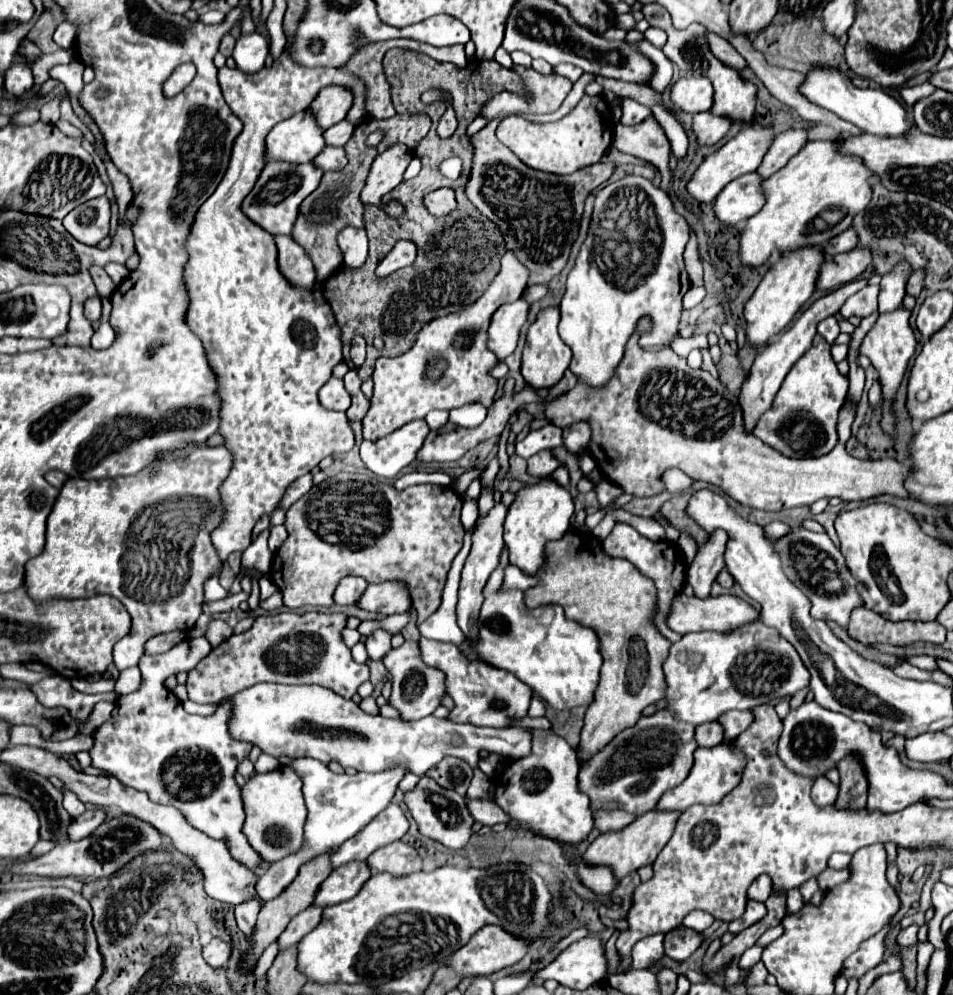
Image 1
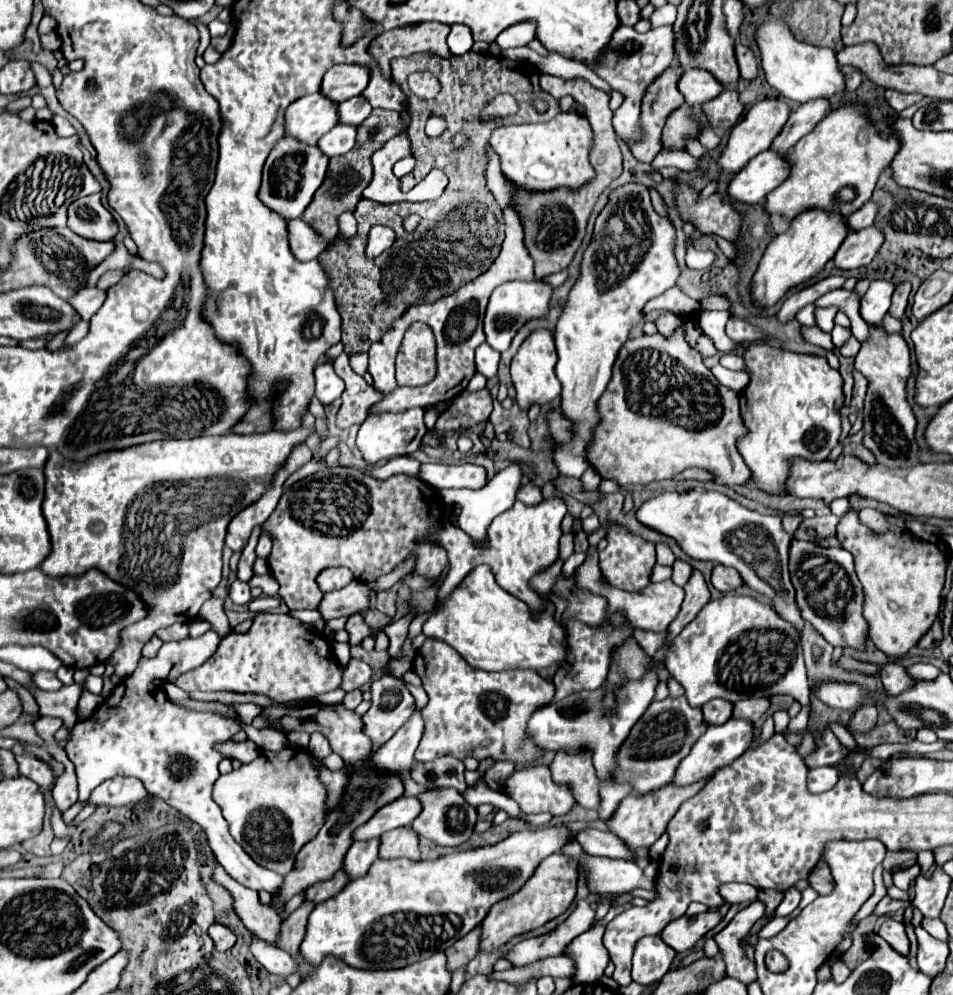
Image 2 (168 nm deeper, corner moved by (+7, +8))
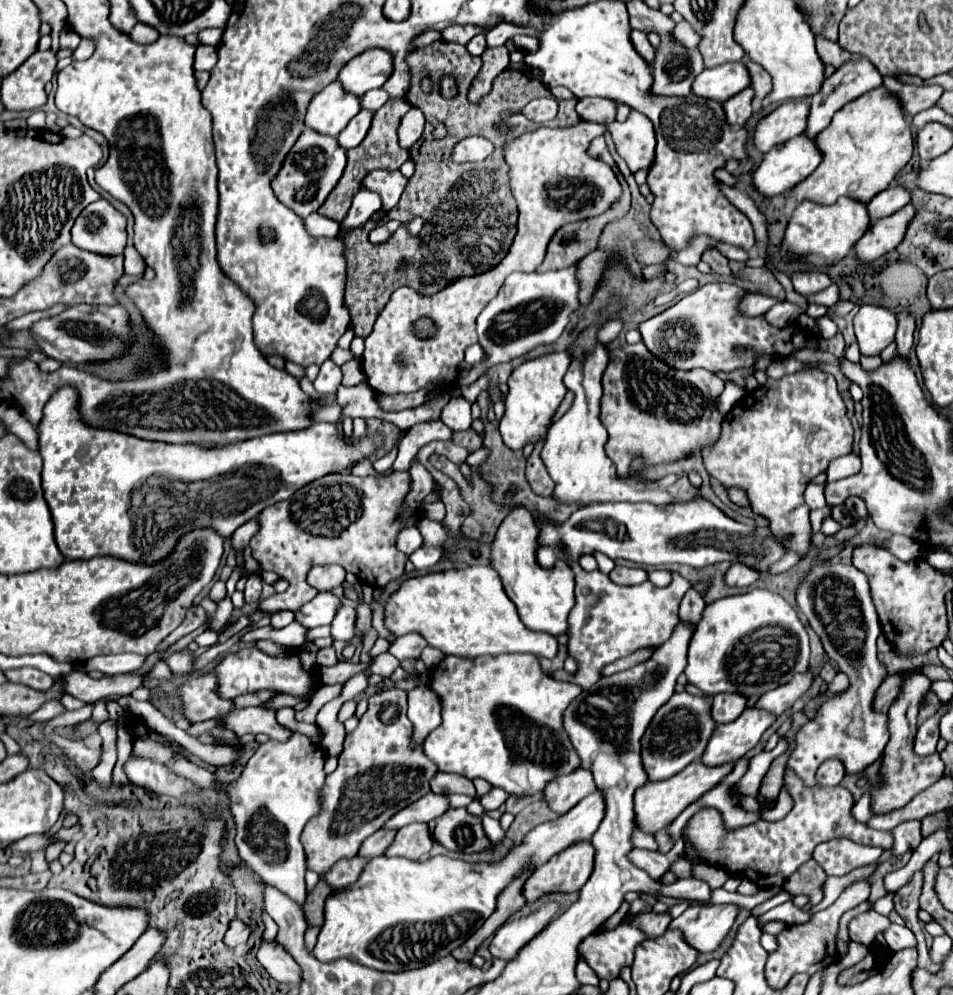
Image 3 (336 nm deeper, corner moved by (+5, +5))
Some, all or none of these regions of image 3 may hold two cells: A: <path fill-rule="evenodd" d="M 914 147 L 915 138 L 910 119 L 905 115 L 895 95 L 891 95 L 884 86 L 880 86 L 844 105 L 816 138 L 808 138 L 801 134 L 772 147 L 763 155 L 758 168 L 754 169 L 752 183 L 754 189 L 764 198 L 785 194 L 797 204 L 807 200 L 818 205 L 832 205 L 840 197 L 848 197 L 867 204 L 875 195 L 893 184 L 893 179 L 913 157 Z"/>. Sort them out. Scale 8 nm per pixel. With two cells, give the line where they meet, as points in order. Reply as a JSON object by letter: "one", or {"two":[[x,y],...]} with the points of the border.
{"A":{"two":[[815,138],[816,148],[820,153],[820,161],[788,194]]}}

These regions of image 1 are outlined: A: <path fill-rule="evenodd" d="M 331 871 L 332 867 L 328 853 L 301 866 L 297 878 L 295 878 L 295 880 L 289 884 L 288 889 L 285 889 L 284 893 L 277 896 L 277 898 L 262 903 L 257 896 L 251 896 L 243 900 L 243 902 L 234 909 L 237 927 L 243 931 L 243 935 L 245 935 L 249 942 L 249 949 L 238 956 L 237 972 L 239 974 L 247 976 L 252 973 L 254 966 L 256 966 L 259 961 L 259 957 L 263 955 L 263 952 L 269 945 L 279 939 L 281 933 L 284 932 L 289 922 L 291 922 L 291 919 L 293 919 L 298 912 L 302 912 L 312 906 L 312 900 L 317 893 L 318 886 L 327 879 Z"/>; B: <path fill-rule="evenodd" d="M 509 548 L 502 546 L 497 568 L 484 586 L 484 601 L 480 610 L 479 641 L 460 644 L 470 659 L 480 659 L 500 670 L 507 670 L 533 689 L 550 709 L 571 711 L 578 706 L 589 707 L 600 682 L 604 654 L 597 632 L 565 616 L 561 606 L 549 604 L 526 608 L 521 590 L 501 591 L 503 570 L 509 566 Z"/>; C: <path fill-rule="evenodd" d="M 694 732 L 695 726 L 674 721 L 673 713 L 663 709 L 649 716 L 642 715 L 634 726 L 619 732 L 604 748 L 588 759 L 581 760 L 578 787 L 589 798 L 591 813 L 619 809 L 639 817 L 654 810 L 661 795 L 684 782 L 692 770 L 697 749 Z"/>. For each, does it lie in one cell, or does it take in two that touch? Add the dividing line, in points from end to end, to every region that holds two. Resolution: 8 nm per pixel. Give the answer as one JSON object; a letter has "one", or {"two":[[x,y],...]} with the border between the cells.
{"A":{"two":[[262,903],[252,933],[248,939]]},"B":"one","C":"one"}

